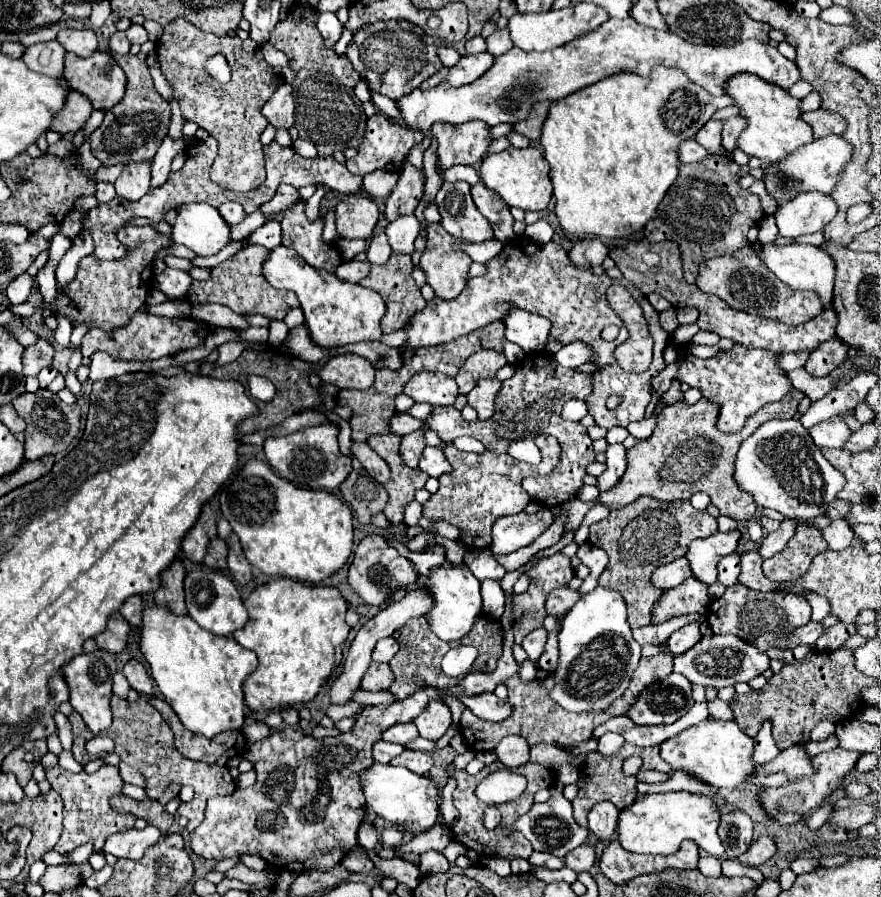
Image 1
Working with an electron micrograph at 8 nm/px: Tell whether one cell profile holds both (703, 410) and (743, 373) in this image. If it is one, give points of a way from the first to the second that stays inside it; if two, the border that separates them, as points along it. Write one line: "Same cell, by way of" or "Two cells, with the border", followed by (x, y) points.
Two cells, with the border (703, 398), (709, 399), (710, 401), (713, 401), (714, 403), (717, 403), (720, 406), (720, 418), (717, 420), (717, 426), (718, 429), (722, 431)

